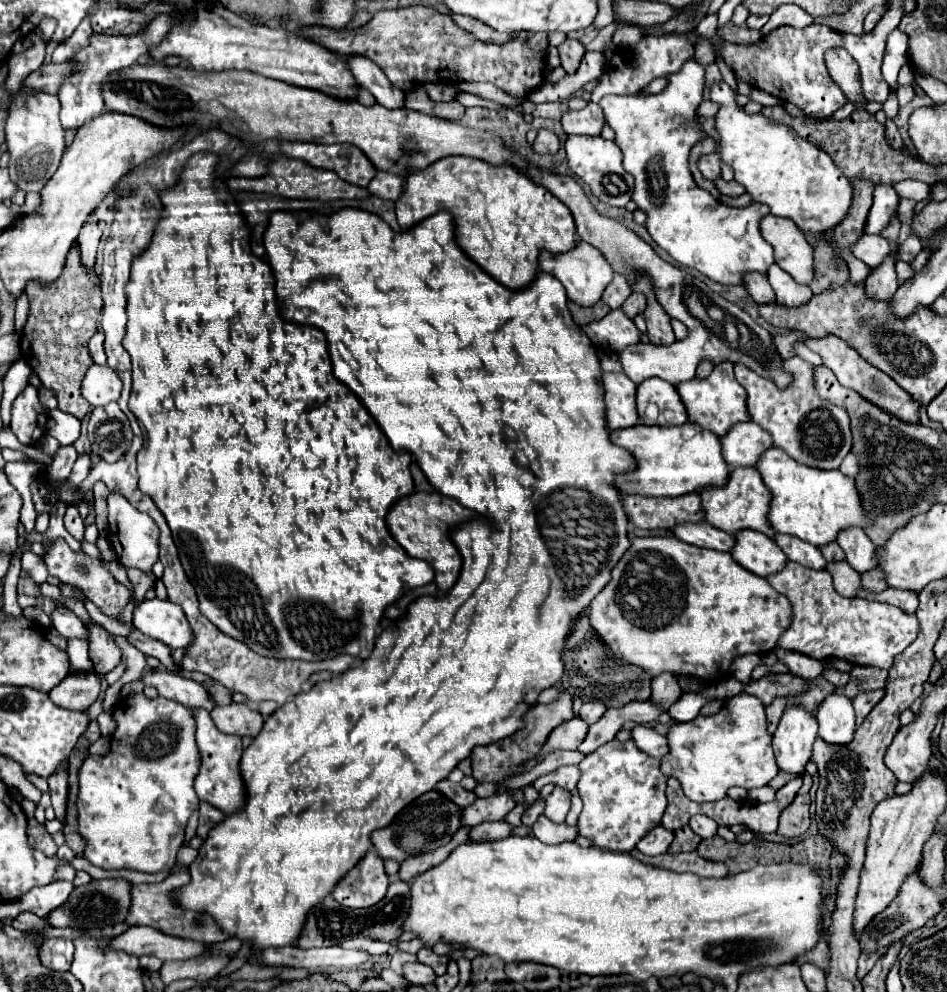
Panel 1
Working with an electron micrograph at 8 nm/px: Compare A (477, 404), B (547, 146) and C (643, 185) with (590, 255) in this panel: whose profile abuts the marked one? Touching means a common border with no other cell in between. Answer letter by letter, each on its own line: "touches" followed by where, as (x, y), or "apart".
A: touches (557, 279)
B: apart
C: apart

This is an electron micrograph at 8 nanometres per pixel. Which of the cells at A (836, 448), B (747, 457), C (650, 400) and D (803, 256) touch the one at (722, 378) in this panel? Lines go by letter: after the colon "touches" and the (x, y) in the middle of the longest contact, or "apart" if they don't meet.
A: touches (745, 392)
B: touches (733, 424)
C: touches (681, 401)
D: apart

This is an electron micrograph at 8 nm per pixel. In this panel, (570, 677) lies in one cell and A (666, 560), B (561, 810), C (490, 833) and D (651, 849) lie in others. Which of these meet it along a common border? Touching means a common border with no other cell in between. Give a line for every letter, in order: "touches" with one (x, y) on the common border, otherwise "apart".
A: touches (611, 650)
B: apart
C: apart
D: apart

